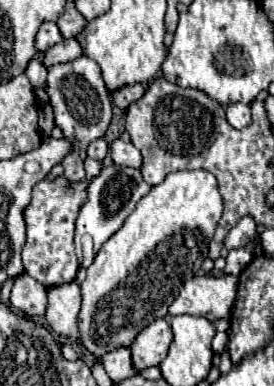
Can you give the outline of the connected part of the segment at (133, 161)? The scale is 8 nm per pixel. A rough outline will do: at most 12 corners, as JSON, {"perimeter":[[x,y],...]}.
{"perimeter":[[121,138],[113,140],[111,158],[117,166],[141,168],[141,152]]}

